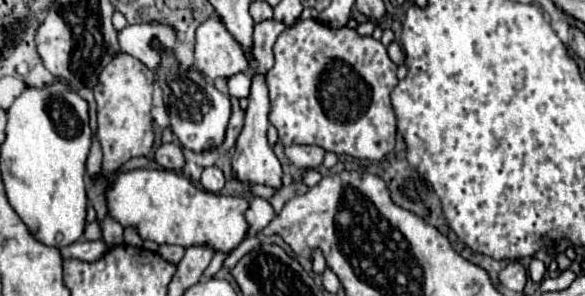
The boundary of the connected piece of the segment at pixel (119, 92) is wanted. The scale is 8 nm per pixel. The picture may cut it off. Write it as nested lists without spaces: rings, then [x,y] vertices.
[[[118,52],[110,64],[98,76],[98,84],[94,86],[96,110],[98,110],[98,130],[96,138],[100,140],[104,162],[104,172],[118,170],[124,162],[134,156],[150,154],[154,146],[154,130],[152,130],[152,84],[154,72],[148,70],[138,58]]]

